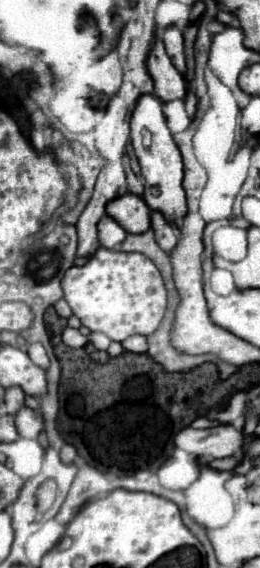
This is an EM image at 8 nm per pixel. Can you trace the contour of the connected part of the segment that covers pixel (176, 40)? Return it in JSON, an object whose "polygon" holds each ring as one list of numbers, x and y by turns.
{"polygon":[[166,26,162,30,162,42,166,46,166,52,172,60,172,64,176,66,176,70,180,74,186,72,186,64,184,64,184,40,182,40,182,32,176,26]]}

